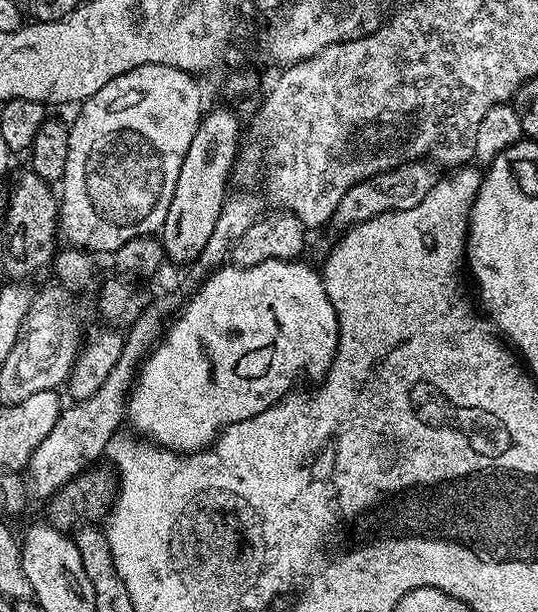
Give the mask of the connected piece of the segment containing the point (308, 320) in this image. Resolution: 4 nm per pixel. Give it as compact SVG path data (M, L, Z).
M298 258L269 260L247 268L240 268L237 264L230 262L223 267L214 269L205 280L195 287L198 289L195 290L194 297L183 306L182 313L180 313L180 308L177 315L173 317L172 323L165 329L162 339L154 345L153 352L146 357L144 363L139 367L134 387L128 393L126 415L128 424L130 422L131 426L138 431L135 433L145 434L153 443L168 448L172 452L183 454L201 452L202 449L209 448L218 439L218 434L223 428L240 422L244 418L252 418L256 414L268 410L277 400L281 400L287 392L297 385L294 383L297 382L298 375L301 372L307 372L314 379L314 382L321 381L325 377L338 349L338 312L328 298L319 269L317 267L309 268L308 265L301 264L302 262Z

